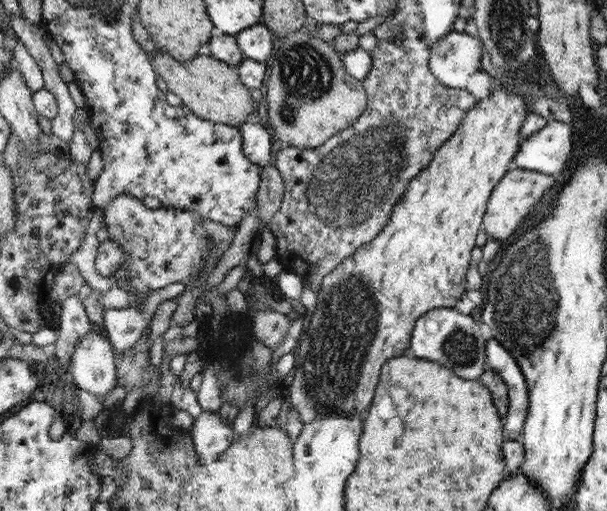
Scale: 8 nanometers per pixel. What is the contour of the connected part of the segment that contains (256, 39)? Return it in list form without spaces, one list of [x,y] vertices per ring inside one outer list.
[[[252,25],[235,35],[237,45],[244,53],[245,58],[265,63],[272,54],[272,46],[276,39],[275,34],[264,25]]]

